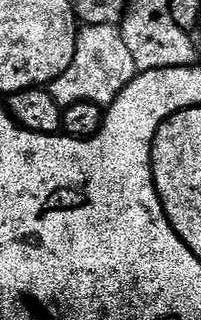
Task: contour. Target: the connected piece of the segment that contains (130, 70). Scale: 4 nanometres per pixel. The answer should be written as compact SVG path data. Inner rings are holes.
M85 25L77 32L74 59L70 59L70 67L58 75L51 85L47 86L50 95L54 95L54 103L60 106L74 103L94 103L107 107L122 95L126 86L136 78L138 70L130 51L126 47L126 39L119 28L114 25Z

